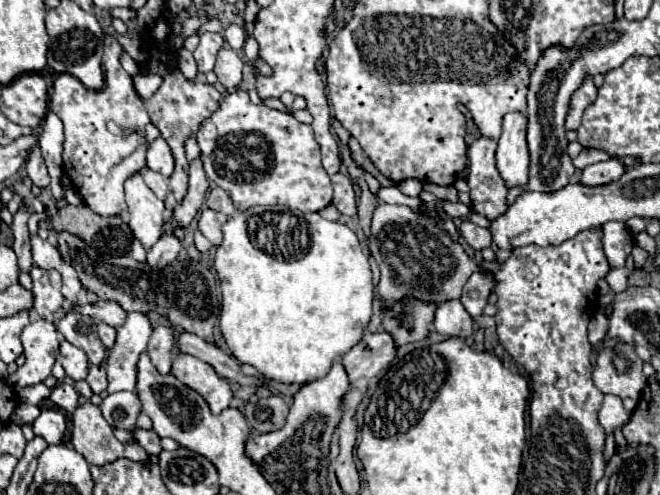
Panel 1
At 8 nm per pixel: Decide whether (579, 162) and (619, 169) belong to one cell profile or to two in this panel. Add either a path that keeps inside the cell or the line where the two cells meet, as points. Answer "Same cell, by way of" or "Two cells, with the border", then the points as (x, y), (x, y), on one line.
Two cells, with the border (578, 172), (583, 171), (583, 168), (586, 168), (591, 164), (607, 161), (610, 160), (612, 157)

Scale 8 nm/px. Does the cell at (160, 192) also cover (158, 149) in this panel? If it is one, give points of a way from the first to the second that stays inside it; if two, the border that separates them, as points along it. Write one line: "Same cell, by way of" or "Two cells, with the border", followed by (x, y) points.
Two cells, with the border (148, 169), (154, 170), (155, 172), (160, 172), (161, 174), (163, 174), (163, 176), (169, 177)

